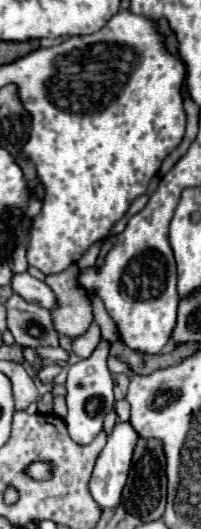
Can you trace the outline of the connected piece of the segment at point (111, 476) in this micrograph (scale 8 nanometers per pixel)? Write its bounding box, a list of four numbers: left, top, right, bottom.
[90,422,136,510]

